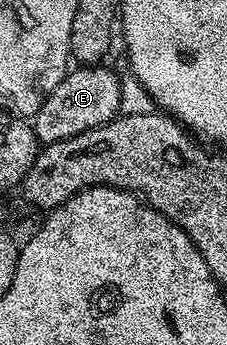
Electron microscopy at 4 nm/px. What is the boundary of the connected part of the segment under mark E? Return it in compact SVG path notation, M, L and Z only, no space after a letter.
M78 66L67 71L66 77L48 94L44 106L32 117L32 127L38 136L39 145L60 142L64 138L76 138L84 130L104 126L119 115L121 106L121 79L107 66Z

